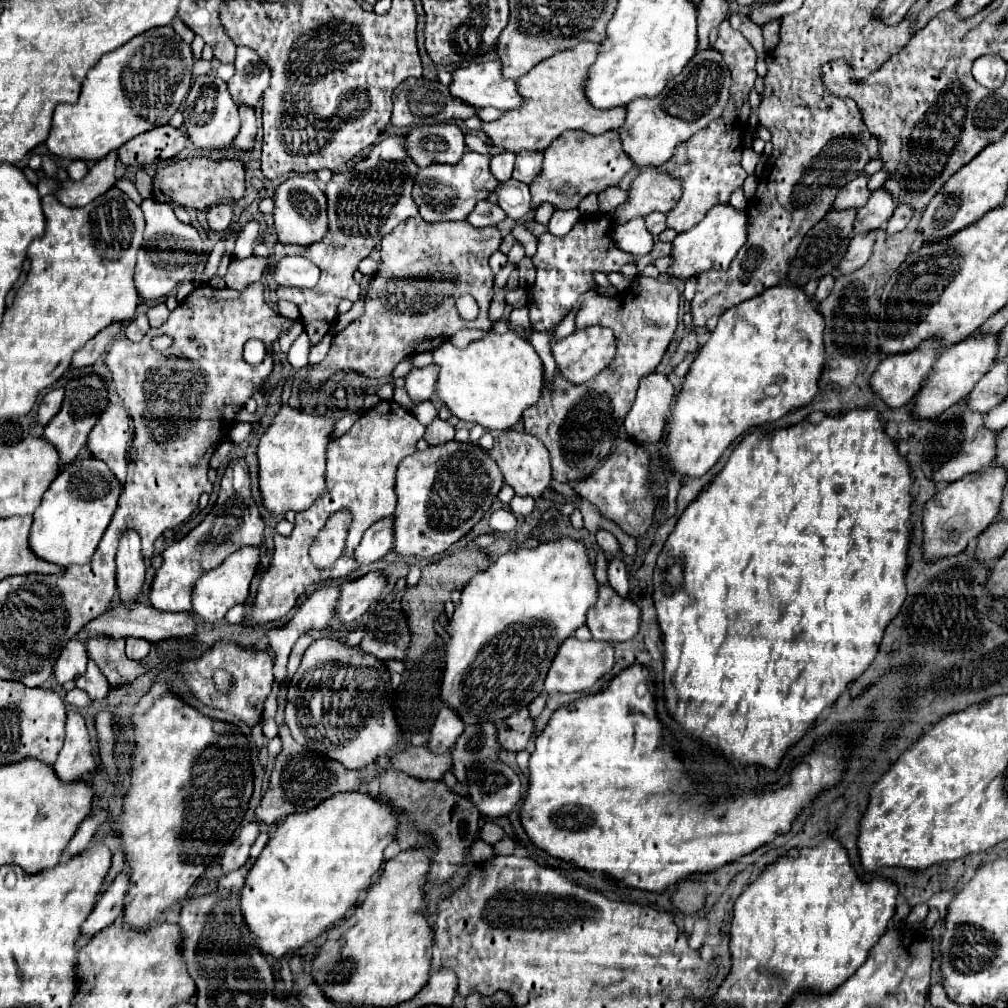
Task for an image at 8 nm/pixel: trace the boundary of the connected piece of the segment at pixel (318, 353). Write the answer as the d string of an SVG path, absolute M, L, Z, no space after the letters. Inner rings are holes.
M326 335L318 345L314 345L310 349L310 363L320 363L324 359L324 355L328 353L330 349L330 341L332 341L332 335Z

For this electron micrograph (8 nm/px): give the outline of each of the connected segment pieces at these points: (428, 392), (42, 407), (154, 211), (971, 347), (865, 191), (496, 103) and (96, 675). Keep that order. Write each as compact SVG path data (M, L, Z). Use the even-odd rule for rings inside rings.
M430 363L420 369L412 369L406 375L406 391L408 391L410 399L414 401L414 405L432 399L432 395L436 391L436 383L438 383L438 365L436 363Z
M52 389L52 391L48 391L44 397L42 397L42 401L40 401L40 405L38 405L38 421L42 423L42 425L46 425L56 413L58 413L58 409L60 409L60 405L62 405L62 397L64 397L64 389Z
M144 199L142 211L146 217L146 225L152 225L152 229L146 231L146 239L152 239L152 235L166 235L166 225L182 225L182 221L178 221L174 215L172 205L168 203Z
M982 333L982 335L970 335L964 341L958 341L958 345L946 347L938 361L934 363L934 369L930 371L930 377L926 377L926 385L922 385L920 393L916 395L914 415L918 417L936 417L944 413L950 405L958 403L962 397L966 397L974 385L984 377L984 373L994 365L1000 351L1000 333Z
M860 175L854 181L850 181L850 185L846 185L846 189L840 189L838 199L834 199L832 209L850 209L850 207L862 207L866 205L866 201L870 199L872 191L868 189L868 179L870 175Z
M500 61L458 67L452 73L450 93L468 105L496 107L502 111L516 109L526 103L516 89L516 81L504 79Z
M88 661L88 669L82 677L76 679L76 685L78 689L84 689L94 701L100 701L108 693L108 681L94 661Z

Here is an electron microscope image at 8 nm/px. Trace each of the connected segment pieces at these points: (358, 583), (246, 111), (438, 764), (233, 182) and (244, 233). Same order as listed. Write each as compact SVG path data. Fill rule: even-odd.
M380 571L366 573L354 581L342 583L342 593L338 601L338 619L352 623L362 617L388 589L388 577Z
M240 105L240 131L234 139L236 149L252 149L256 141L256 115L248 105Z
M428 745L406 747L404 751L392 753L392 767L400 769L418 779L442 779L444 773L452 771L452 753L432 753Z
M186 157L174 165L162 167L154 175L154 197L168 203L178 203L188 209L208 209L222 201L240 201L246 193L244 163L240 159L210 159L210 157Z
M250 221L238 235L236 239L236 251L234 251L234 257L236 259L244 259L248 255L252 255L252 249L254 249L254 243L260 235L260 223L258 221Z

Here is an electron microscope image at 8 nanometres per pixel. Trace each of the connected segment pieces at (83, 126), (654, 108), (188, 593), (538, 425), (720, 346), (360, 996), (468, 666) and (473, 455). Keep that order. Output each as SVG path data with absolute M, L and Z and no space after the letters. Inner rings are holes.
M172 25L154 27L154 29L148 29L146 33L136 35L130 43L124 43L122 47L106 53L98 61L98 65L86 75L78 103L56 105L54 117L52 117L52 131L46 139L48 149L60 157L70 157L70 159L76 159L76 157L102 159L112 149L120 149L132 137L144 131L150 131L154 127L166 125L170 117L180 109L184 97L190 91L190 85L194 81L192 77L194 63L196 59L194 59L190 43L182 41L182 37L178 37Z
M708 47L698 51L682 73L668 81L666 89L654 97L638 97L628 105L626 123L620 129L622 145L636 167L662 165L674 149L704 129L710 121L722 117L732 87L732 75L720 51Z
M254 503L244 505L244 509L238 511L238 507L212 507L212 511L204 517L204 521L194 527L186 537L180 541L174 541L172 545L166 547L164 555L164 565L158 569L152 591L150 591L150 603L156 609L162 611L192 611L192 589L194 583L210 569L218 567L230 553L240 549L242 545L260 545L264 541L264 519L260 517L258 509Z
M640 275L632 281L626 293L616 297L584 297L576 309L576 327L604 325L616 335L618 351L614 361L602 375L586 385L570 385L562 375L552 379L552 391L544 385L542 401L532 405L522 415L528 435L540 439L552 457L552 477L568 483L588 475L612 449L612 441L624 421L624 415L634 403L638 383L644 375L652 373L662 361L676 325L680 311L680 291L670 277Z
M774 285L766 293L746 299L720 315L716 329L690 365L678 401L668 417L664 451L674 473L702 477L744 431L776 421L794 407L808 405L818 393L818 381L824 371L824 327L824 315L818 311L814 299L796 285Z
M406 849L400 851L394 859L386 861L380 873L380 879L368 889L364 903L358 905L352 917L342 919L342 923L334 925L326 937L326 943L318 949L318 955L312 963L312 973L320 989L326 997L340 1005L368 1005L368 1007L390 1007L402 1003L414 993L418 993L428 977L432 963L432 947L434 947L434 931L424 915L426 895L424 885L428 881L432 861L424 853L424 849Z
M572 537L544 541L534 549L516 549L500 555L486 571L470 579L448 623L450 641L446 649L442 701L456 709L466 723L500 723L520 707L526 707L544 691L544 679L558 647L586 623L586 613L596 601L598 581L594 577L594 563L588 547Z
M448 441L446 445L428 447L426 451L416 451L414 455L402 459L396 475L396 525L394 525L394 551L400 555L414 557L434 557L450 549L460 537L464 537L492 507L498 497L498 491L504 485L504 475L492 455L474 443Z

